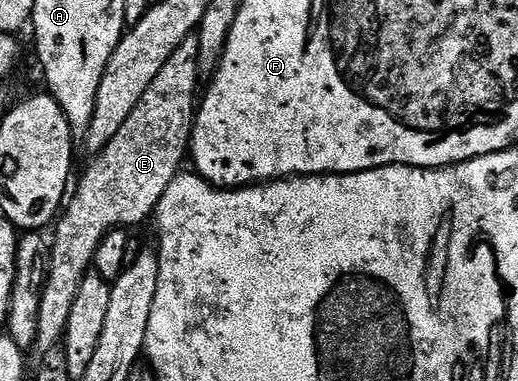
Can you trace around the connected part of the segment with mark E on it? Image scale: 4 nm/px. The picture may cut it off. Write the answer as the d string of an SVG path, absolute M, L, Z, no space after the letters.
M193 34L186 38L186 42L182 42L182 46L178 46L178 50L174 50L174 54L170 54L170 58L166 58L166 66L158 70L158 78L150 82L138 106L130 110L130 118L122 122L122 130L118 130L118 134L114 134L114 138L110 138L108 145L93 159L96 161L85 170L76 193L74 188L66 207L59 213L54 224L56 233L53 234L52 240L50 236L48 277L42 290L42 306L38 306L38 334L34 345L37 353L48 352L63 341L66 322L70 320L70 309L74 306L78 286L95 265L96 251L102 238L106 238L108 232L131 229L131 224L140 224L147 216L149 219L155 213L162 194L166 194L166 186L170 186L172 179L181 171L180 163L186 160L186 153L190 148L192 125L198 107L196 78L200 75L198 38Z

